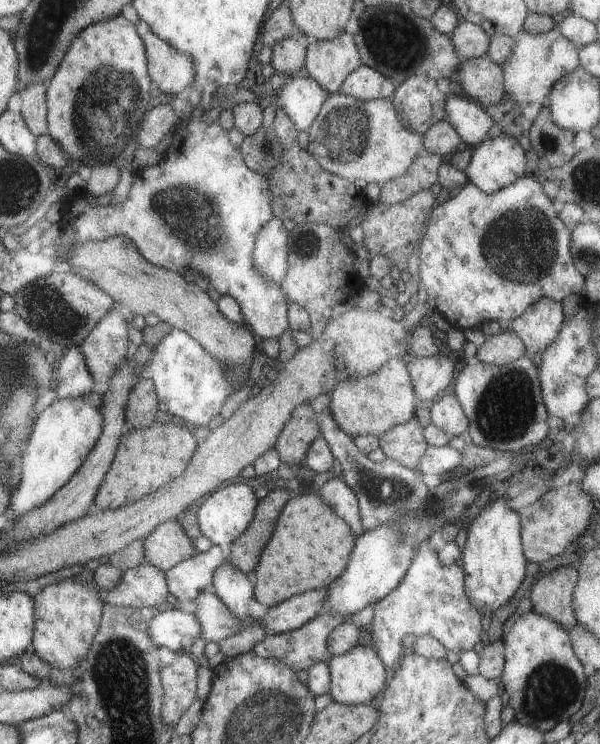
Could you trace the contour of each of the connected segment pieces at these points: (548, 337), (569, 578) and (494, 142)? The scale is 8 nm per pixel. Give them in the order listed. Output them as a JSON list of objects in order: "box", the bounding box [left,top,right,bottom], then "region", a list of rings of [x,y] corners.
[{"box":[512,299,564,361],"region":[[[540,299],[512,321],[512,330],[525,344],[524,356],[537,361],[554,342],[564,324],[562,302]]]},{"box":[526,564,578,632],"region":[[[577,564],[559,567],[550,573],[538,576],[526,602],[528,609],[555,620],[570,632],[577,624],[573,592],[578,577]]]},{"box":[447,135,527,194],"region":[[[508,135],[488,138],[473,149],[464,145],[453,152],[447,160],[455,169],[465,172],[470,183],[488,194],[512,184],[520,177],[524,177],[527,163],[526,151],[522,145]]]}]

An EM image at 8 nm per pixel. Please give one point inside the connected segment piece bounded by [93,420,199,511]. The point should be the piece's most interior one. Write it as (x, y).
(148, 458)

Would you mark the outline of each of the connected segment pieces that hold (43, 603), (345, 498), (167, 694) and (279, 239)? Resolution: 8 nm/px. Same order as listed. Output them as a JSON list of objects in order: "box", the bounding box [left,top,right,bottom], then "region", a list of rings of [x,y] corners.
[{"box":[31,578,106,671],"region":[[[74,578],[54,582],[33,597],[35,625],[31,643],[34,646],[34,654],[44,663],[60,671],[70,670],[86,658],[101,625],[101,616],[106,603],[102,590],[94,582],[89,584],[74,582]]]},{"box":[317,477,365,538],"region":[[[340,477],[326,481],[317,493],[339,517],[346,521],[346,524],[349,524],[356,538],[365,531],[360,518],[356,493]]]},{"box":[159,651,198,726],"region":[[[179,651],[169,665],[159,670],[164,692],[161,706],[164,723],[176,726],[182,714],[197,700],[198,668],[186,653]]]},{"box":[253,217,289,287],"region":[[[272,217],[259,230],[253,250],[253,265],[279,287],[288,270],[289,232],[283,220]]]}]

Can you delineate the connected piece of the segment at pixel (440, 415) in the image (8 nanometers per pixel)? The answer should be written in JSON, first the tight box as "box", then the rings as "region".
{"box":[429,394,469,437],"region":[[[446,394],[438,399],[432,406],[429,406],[431,422],[451,437],[458,436],[467,430],[469,420],[456,395]]]}

